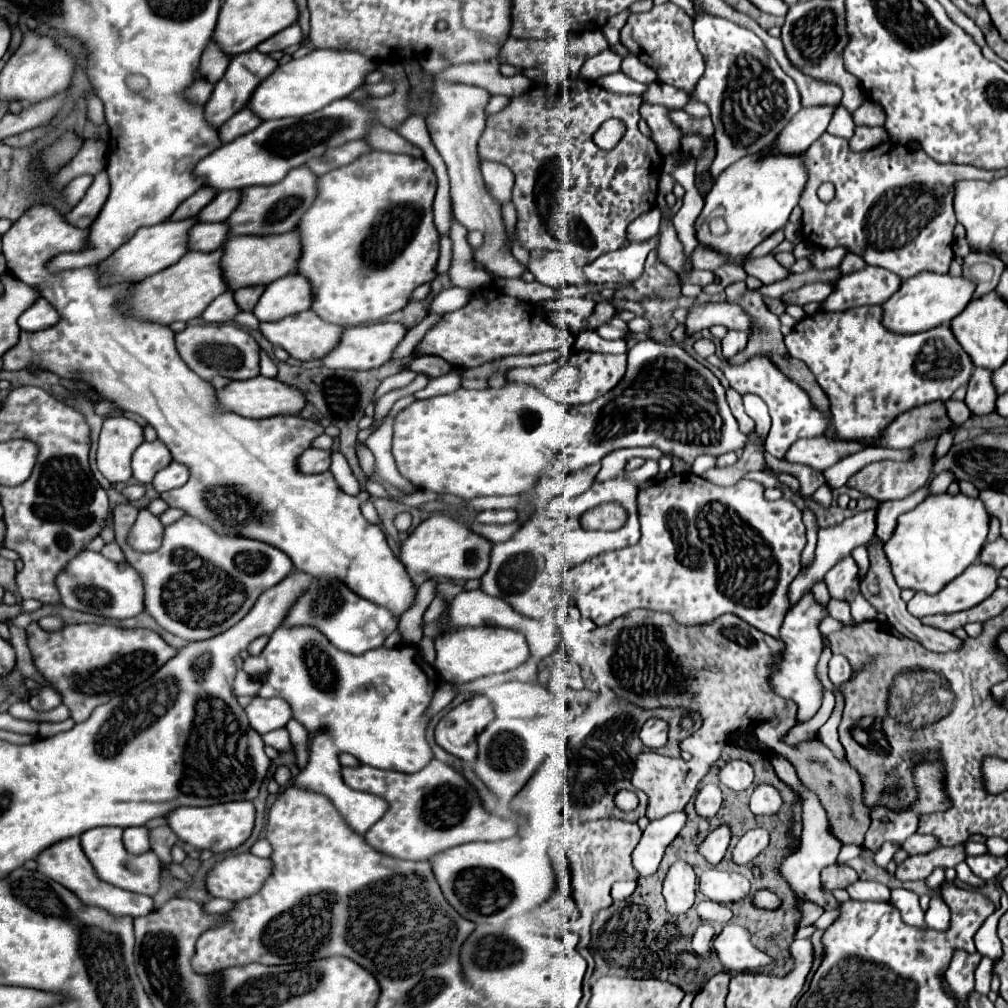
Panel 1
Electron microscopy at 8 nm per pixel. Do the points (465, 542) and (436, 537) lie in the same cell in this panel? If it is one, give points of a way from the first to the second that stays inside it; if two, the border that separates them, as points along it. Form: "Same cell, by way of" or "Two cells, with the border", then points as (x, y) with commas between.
Same cell, by way of (452, 539)

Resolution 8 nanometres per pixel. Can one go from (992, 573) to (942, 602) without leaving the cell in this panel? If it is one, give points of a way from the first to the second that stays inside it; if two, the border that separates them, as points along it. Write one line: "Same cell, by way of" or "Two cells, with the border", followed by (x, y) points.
Same cell, by way of (985, 582)

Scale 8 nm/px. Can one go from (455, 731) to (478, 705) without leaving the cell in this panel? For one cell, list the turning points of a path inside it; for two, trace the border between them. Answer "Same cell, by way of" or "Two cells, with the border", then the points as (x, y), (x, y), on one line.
Same cell, by way of (462, 718)

